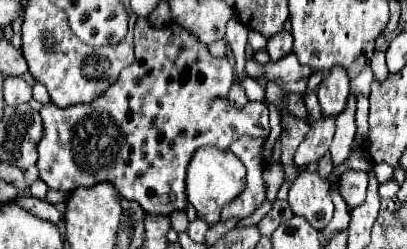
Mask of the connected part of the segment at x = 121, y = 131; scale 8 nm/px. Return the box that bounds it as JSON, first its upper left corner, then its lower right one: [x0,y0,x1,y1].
[38,19,270,215]

